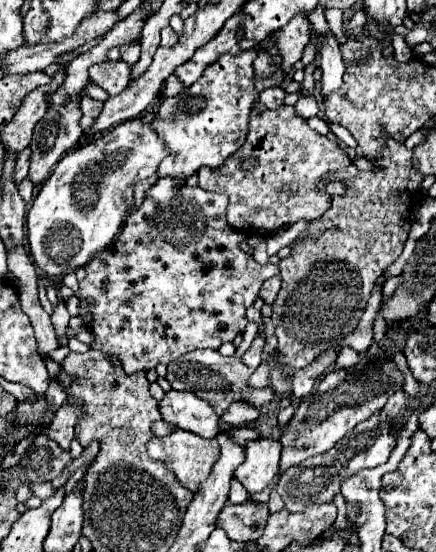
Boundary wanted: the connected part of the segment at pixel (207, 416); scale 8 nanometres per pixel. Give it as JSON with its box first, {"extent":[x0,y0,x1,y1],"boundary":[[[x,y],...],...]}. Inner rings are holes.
{"extent":[159,392,219,438],"boundary":[[[167,392],[159,404],[163,420],[175,424],[181,430],[195,432],[203,438],[215,438],[219,434],[219,414],[207,400],[191,392]]]}

